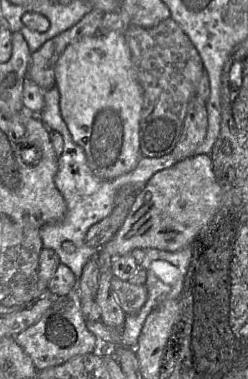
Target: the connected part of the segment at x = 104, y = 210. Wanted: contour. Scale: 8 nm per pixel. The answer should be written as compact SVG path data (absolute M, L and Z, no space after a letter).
M56 87L45 91L45 105L38 117L51 131L58 132L63 138L63 152L58 156L58 170L54 177L54 183L66 202L67 212L62 221L47 223L40 228L40 236L43 248L56 251L60 258L60 264L68 266L78 281L86 262L93 257L96 258L98 253L97 248L86 245L86 233L92 225L112 213L115 207L115 196L119 189L131 187L137 188L139 191L156 172L170 168L178 161L171 154L158 158L141 157L137 166L127 174L113 180L98 178L88 166L83 148L74 142L61 116L59 97L59 90Z

